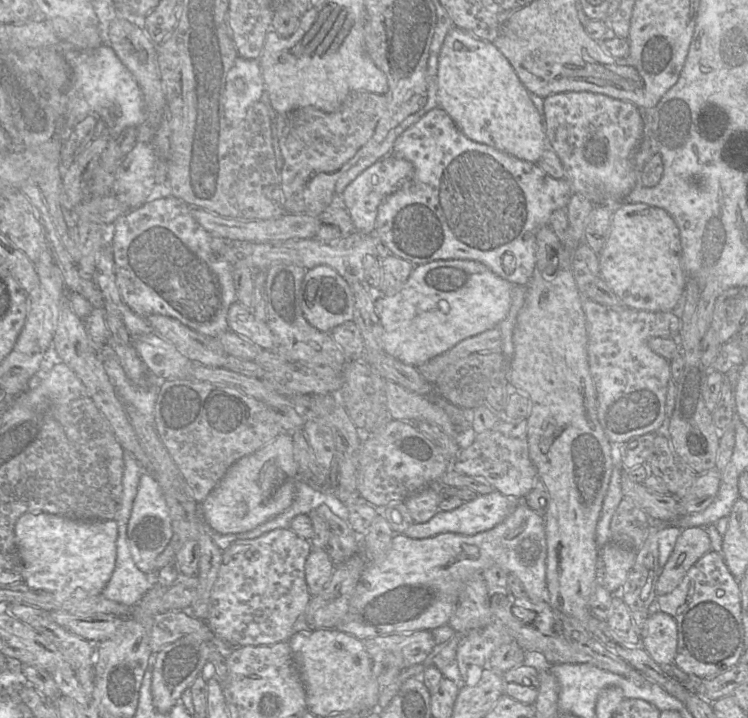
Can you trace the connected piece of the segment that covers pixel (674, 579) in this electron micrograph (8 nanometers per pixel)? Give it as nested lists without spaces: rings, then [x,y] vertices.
[[[704,527],[682,529],[656,585],[657,595],[672,592],[688,570],[706,553],[712,551],[710,538]]]

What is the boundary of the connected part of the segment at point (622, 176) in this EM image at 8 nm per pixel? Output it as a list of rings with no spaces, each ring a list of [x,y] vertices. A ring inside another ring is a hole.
[[[588,91],[557,93],[544,98],[544,126],[548,146],[560,158],[565,171],[564,179],[573,192],[582,194],[594,205],[615,205],[638,185],[634,156],[646,137],[646,113],[631,102]]]

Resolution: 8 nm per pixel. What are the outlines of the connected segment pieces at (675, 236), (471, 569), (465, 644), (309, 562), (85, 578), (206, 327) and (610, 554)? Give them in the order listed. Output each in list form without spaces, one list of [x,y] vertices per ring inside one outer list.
[[[628,202],[614,206],[610,234],[598,257],[601,277],[626,307],[675,311],[682,304],[688,276],[681,260],[680,231],[664,209]]]
[[[519,501],[514,510],[494,528],[475,535],[446,532],[429,538],[413,539],[402,533],[395,534],[384,560],[367,563],[350,601],[348,612],[335,629],[365,641],[392,633],[432,631],[447,625],[456,608],[463,584],[472,576],[480,576],[485,569],[493,565],[515,575],[531,600],[548,602],[546,557],[544,517],[529,508],[524,501]]]
[[[496,622],[456,635],[462,636],[457,648],[456,663],[463,683],[467,686],[475,686],[479,682],[495,649],[514,641],[502,624]]]
[[[312,548],[305,563],[305,577],[311,597],[320,594],[331,579],[335,565],[324,549]]]
[[[25,513],[14,528],[23,562],[23,581],[34,590],[75,598],[102,594],[116,563],[118,524],[115,520],[75,520],[49,513]]]
[[[168,197],[163,199],[155,199],[146,201],[138,208],[129,210],[125,215],[115,221],[113,253],[115,263],[116,281],[125,304],[137,315],[147,318],[150,315],[158,314],[177,319],[182,324],[193,331],[205,336],[217,338],[225,331],[229,330],[227,314],[230,306],[236,302],[236,289],[233,278],[233,266],[216,256],[211,247],[213,236],[206,231],[193,217],[191,213],[192,207],[176,197]]]
[[[611,540],[602,547],[601,557],[605,566],[602,585],[614,594],[625,583],[635,563],[636,553]]]

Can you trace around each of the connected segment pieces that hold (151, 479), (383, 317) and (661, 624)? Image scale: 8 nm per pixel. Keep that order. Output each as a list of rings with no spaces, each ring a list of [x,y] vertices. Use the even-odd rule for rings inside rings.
[[[143,472],[140,476],[127,526],[128,545],[135,565],[145,574],[152,574],[157,571],[155,560],[169,545],[172,536],[170,513],[161,487],[154,474]]]
[[[474,260],[415,265],[397,294],[383,295],[374,302],[382,326],[383,348],[399,361],[418,367],[460,341],[497,327],[509,312],[512,287],[511,282]]]
[[[658,611],[649,615],[640,634],[641,646],[660,666],[674,664],[678,634],[676,621],[667,613]]]

